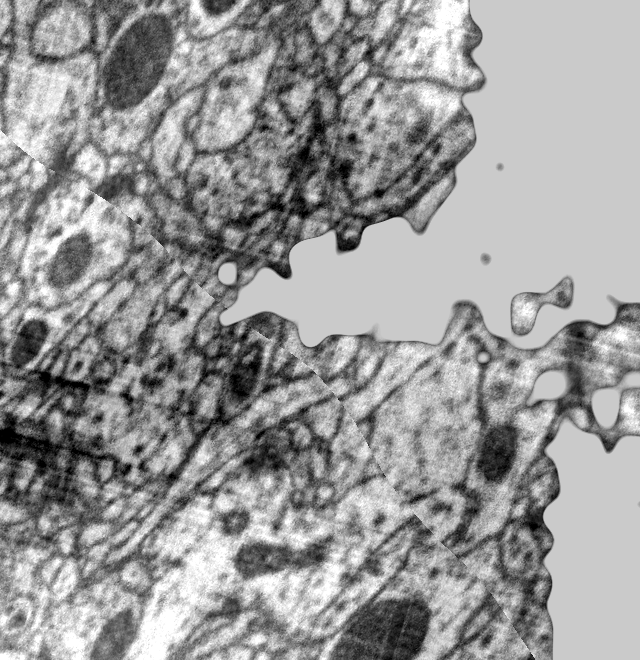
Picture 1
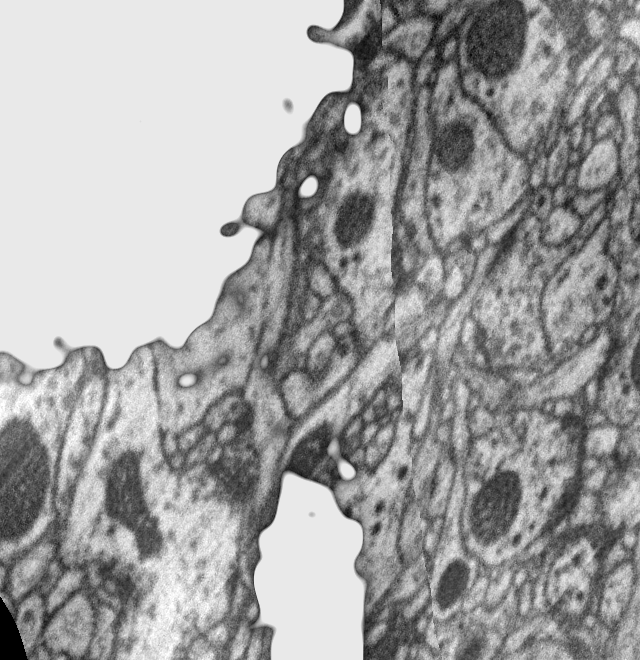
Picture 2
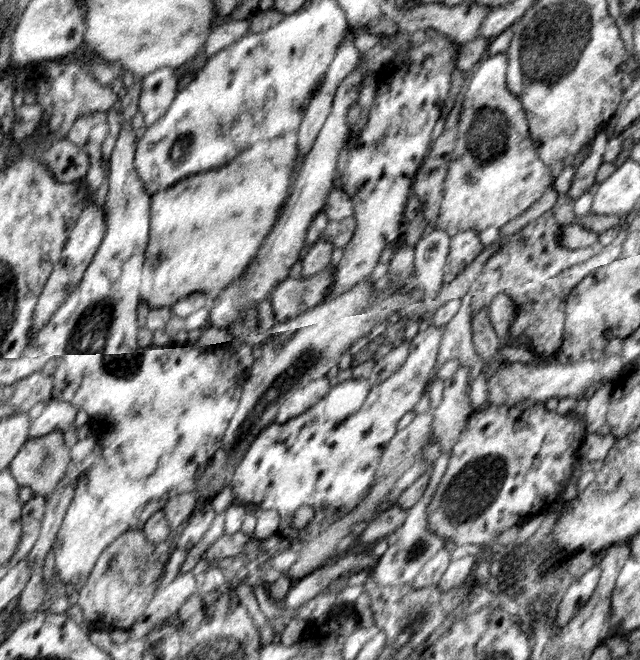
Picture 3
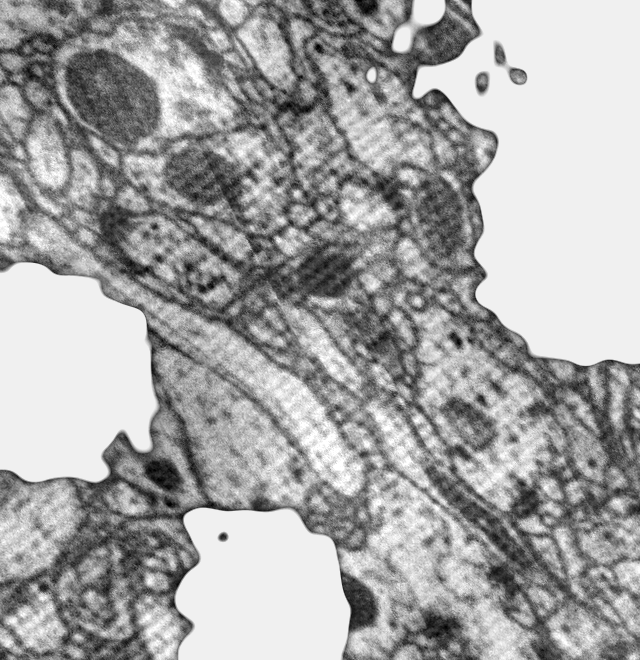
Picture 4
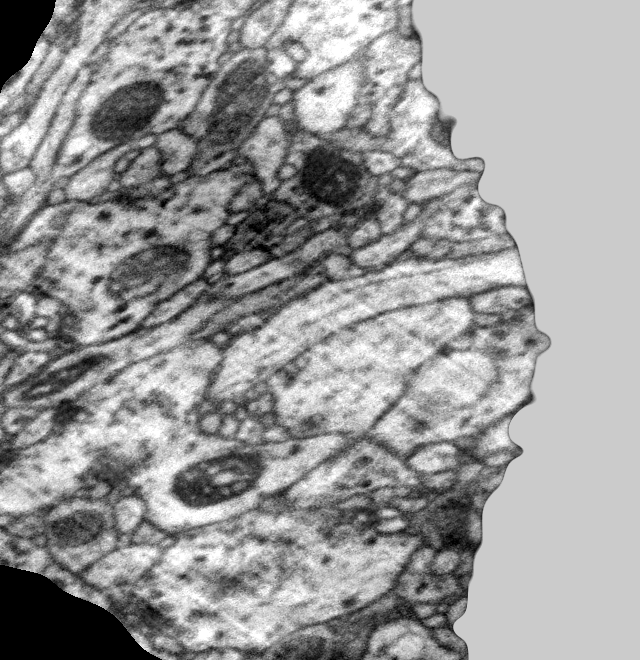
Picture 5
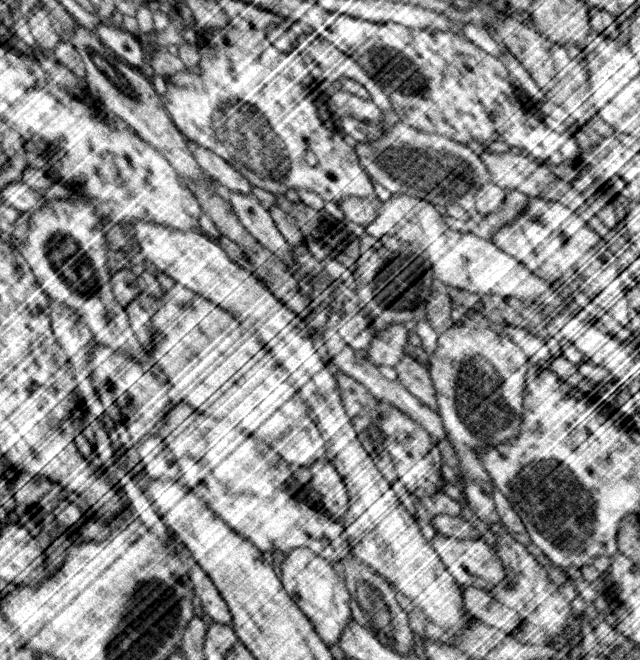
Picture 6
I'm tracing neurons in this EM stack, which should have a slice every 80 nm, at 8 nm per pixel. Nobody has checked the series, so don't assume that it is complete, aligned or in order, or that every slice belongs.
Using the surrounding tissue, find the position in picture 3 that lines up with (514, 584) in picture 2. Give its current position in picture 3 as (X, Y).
(477, 565)

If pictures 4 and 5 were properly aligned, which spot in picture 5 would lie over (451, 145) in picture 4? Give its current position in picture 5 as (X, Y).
(258, 16)

